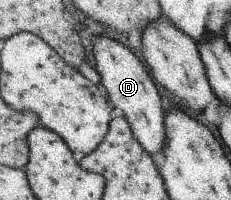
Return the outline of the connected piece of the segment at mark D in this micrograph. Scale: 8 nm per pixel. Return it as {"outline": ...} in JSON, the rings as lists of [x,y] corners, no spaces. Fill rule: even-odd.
{"outline":[[[106,35],[92,39],[92,53],[95,60],[95,70],[99,73],[101,86],[107,92],[107,100],[112,108],[119,108],[127,121],[133,138],[146,150],[151,157],[158,160],[165,138],[164,111],[161,108],[161,98],[155,89],[155,84],[147,75],[143,63],[122,43]]]}

